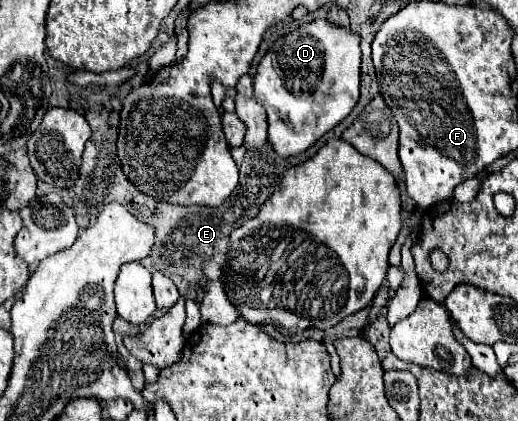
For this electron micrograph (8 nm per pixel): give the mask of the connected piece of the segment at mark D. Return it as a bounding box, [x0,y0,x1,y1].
[253,20,359,156]

